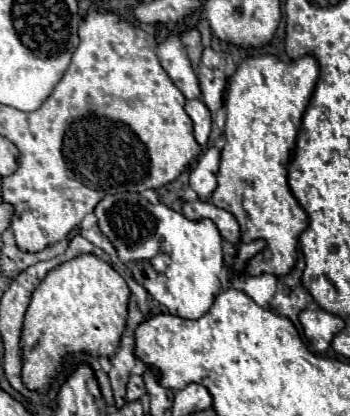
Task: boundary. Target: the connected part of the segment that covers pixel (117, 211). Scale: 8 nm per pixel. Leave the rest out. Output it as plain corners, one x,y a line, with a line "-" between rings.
117,193
107,195
95,207
101,231
109,237
117,249
119,259
133,271
133,279
141,283
149,295
165,307
167,313
183,319
199,319
209,311
215,297
221,293
219,273
225,265
223,237
217,233
213,221
189,221
185,215
169,209
163,203
149,203
141,193

